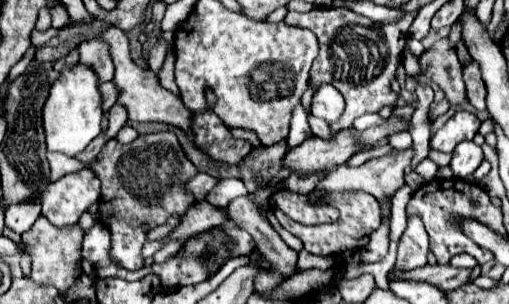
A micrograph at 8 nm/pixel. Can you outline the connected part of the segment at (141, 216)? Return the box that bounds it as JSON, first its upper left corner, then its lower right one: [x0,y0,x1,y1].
[91,131,197,269]

